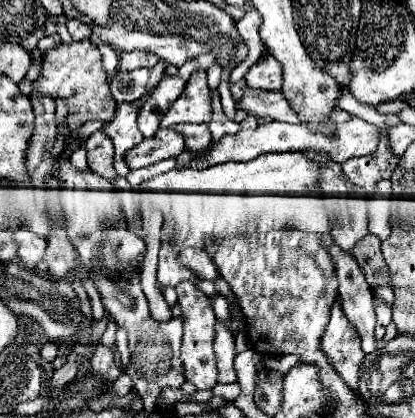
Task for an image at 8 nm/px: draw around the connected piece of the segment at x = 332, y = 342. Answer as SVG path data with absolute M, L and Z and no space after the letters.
M340 303L332 305L330 323L320 339L320 349L332 361L334 369L346 385L358 395L358 373L364 359L364 353L358 343L358 333L344 317Z

